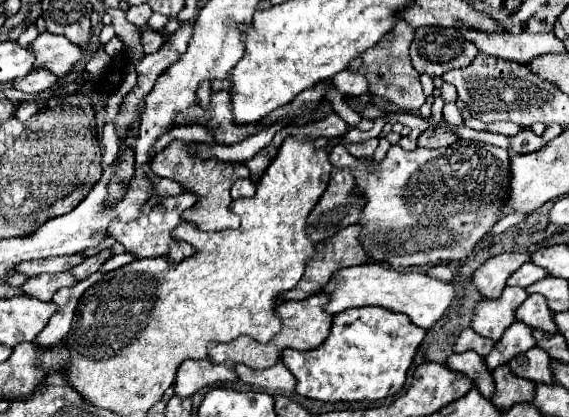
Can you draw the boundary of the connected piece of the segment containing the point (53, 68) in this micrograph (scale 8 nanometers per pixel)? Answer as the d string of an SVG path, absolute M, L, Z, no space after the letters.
M41 33L29 49L35 53L35 69L45 68L58 77L65 76L81 61L81 47L63 35Z

